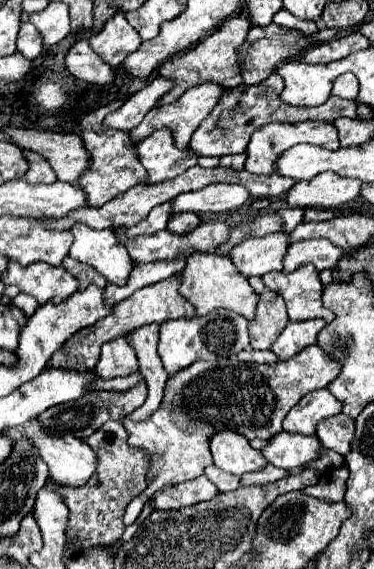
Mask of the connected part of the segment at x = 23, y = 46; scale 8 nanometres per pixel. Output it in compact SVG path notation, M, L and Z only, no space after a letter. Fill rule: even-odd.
M26 22L20 26L20 32L18 32L18 52L24 54L28 60L34 60L42 50L42 38L40 34L36 34L36 28Z

